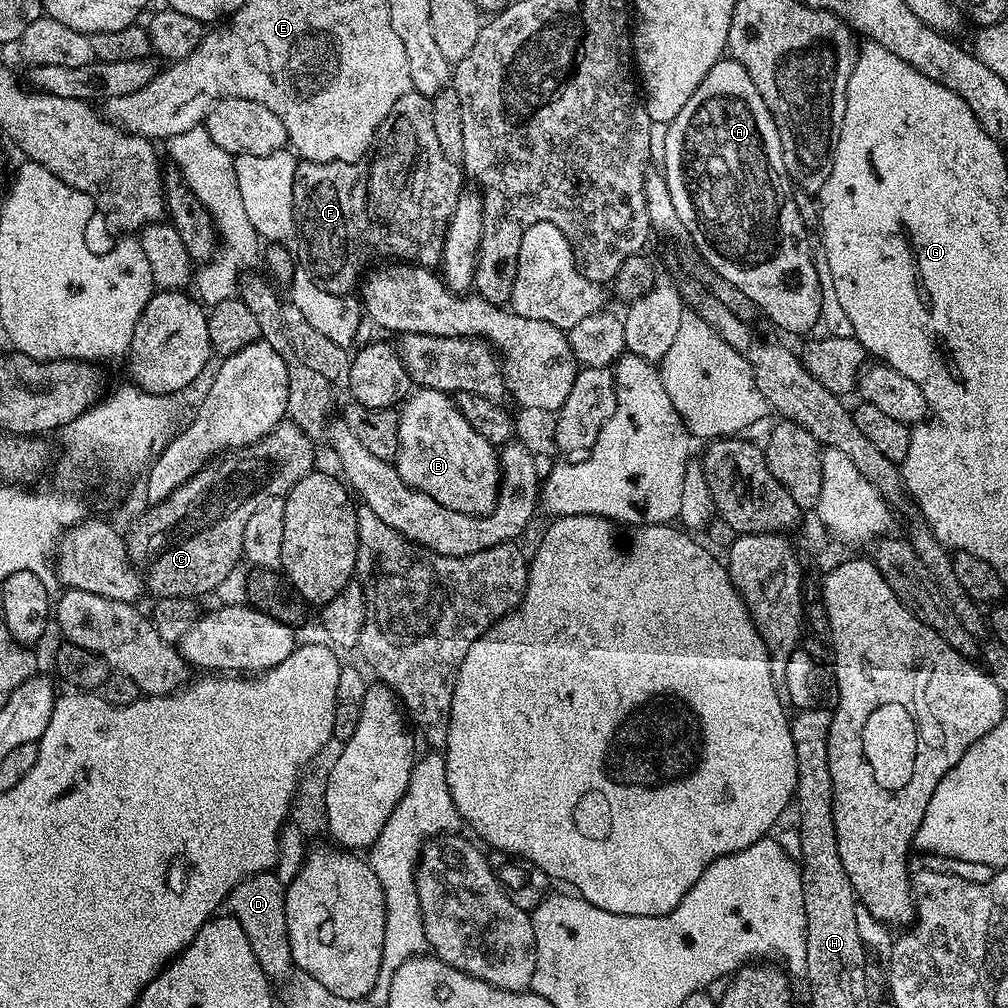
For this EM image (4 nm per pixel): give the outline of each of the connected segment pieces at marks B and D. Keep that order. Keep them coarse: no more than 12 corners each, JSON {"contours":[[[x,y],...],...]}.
{"contours":[[[449,393],[398,415],[402,481],[467,516],[500,493],[497,445]],[[243,880],[227,911],[276,982],[294,968],[285,884]]]}

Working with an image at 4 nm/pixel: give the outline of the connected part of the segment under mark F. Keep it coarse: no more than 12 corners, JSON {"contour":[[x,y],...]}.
{"contour":[[402,94],[366,162],[300,160],[302,268],[347,296],[375,256],[435,269],[462,168]]}

